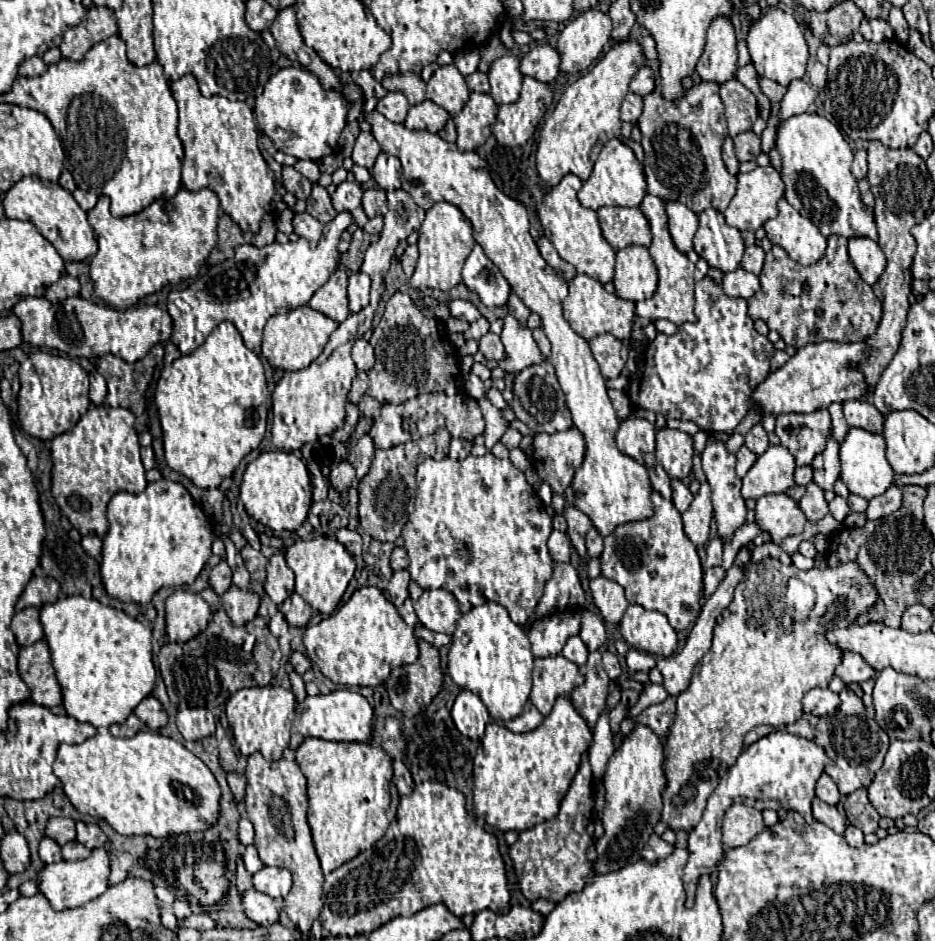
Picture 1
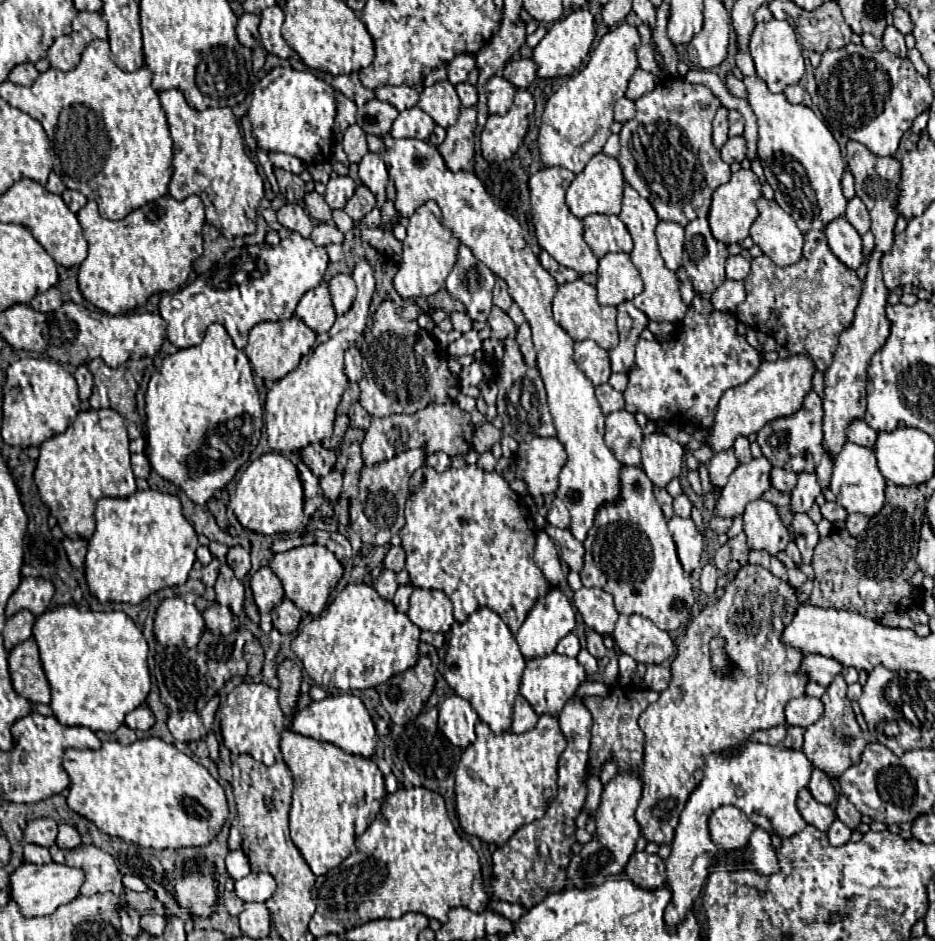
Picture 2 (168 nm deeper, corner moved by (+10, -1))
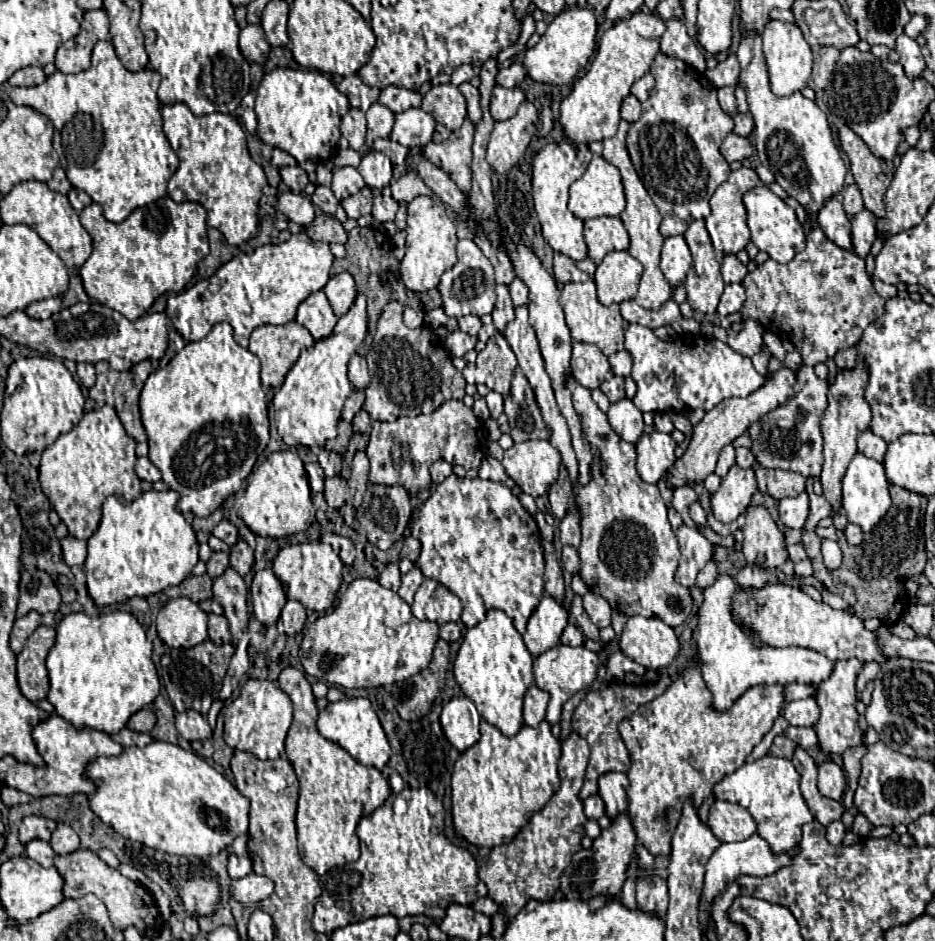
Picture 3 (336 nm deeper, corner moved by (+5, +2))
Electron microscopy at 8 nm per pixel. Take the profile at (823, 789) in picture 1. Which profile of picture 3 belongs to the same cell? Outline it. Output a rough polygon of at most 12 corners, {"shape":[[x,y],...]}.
{"shape":[[827,760],[819,766],[817,788],[841,802],[843,770]]}

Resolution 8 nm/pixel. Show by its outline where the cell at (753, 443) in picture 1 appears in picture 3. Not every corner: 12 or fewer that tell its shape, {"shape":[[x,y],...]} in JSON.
{"shape":[[737,448],[737,466],[755,466],[751,448]]}

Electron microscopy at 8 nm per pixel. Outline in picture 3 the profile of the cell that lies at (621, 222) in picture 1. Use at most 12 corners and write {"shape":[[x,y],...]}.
{"shape":[[617,216],[585,220],[589,258],[627,250],[629,234]]}

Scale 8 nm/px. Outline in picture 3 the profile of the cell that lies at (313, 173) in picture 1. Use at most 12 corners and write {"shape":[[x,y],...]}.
{"shape":[[275,148],[271,164],[277,168],[297,166],[291,154]]}

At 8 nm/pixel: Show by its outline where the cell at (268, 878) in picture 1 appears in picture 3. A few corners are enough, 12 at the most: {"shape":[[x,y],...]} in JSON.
{"shape":[[255,872],[235,880],[231,896],[257,904],[273,894],[273,880]]}

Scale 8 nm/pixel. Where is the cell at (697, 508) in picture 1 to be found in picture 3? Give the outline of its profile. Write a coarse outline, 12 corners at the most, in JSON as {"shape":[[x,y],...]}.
{"shape":[[677,528],[681,548],[677,580],[693,586],[713,556],[713,546],[699,530]]}

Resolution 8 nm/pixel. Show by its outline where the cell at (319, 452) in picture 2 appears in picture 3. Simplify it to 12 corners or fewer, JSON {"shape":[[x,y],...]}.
{"shape":[[322,449],[318,462],[326,478],[340,475],[341,455]]}

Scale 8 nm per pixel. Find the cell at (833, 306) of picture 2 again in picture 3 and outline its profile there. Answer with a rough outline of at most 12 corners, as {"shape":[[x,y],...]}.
{"shape":[[819,226],[745,276],[741,308],[805,366],[883,314],[865,260]]}

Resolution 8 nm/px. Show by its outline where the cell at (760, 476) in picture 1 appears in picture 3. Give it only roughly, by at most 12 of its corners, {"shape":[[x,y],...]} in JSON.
{"shape":[[733,466],[711,496],[721,522],[743,514],[757,492],[753,468]]}

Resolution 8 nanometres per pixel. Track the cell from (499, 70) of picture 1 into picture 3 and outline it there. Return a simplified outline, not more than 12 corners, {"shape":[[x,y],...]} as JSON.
{"shape":[[495,86],[491,116],[507,120],[525,100],[521,88]]}

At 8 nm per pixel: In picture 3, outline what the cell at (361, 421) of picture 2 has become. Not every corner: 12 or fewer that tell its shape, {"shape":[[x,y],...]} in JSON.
{"shape":[[365,410],[353,418],[355,432],[371,432],[371,418]]}

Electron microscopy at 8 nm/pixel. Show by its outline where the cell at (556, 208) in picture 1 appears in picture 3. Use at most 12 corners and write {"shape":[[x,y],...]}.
{"shape":[[567,140],[533,158],[533,200],[543,238],[575,262],[587,258],[569,186],[593,154]]}

